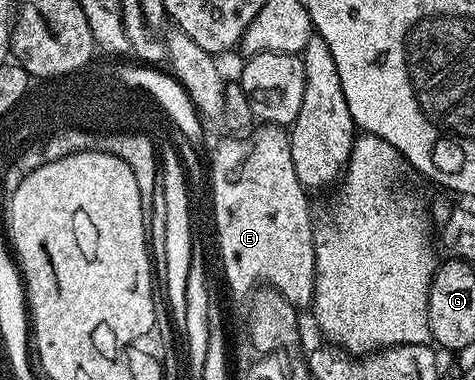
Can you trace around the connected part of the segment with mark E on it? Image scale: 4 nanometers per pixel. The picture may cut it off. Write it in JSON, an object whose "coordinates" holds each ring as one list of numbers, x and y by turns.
{"coordinates":[[259,125,259,128,257,128,255,132,253,131,254,130,250,132,250,135,252,134,251,139,243,139,247,137,235,137,239,139,221,140,220,143,216,145,215,152,213,152,211,155,211,207,213,210,215,210,215,231,217,234,219,234,219,255,221,258,223,258,223,275,225,278,227,278,228,285,231,286,235,291,248,290,247,292,250,292,252,288,256,286,256,284,262,281,264,284,277,288,277,290,279,290,280,293,283,294,283,296,285,296,287,300,289,300,290,303,296,307,296,309,304,309,303,307,310,308,315,298,315,227,313,226,313,222,311,223,311,207,309,204,307,204,307,195,309,195,309,191,308,188,305,188,301,185,301,181,297,177,297,169,293,169,293,153,291,152,291,141,288,132,279,125]]}

